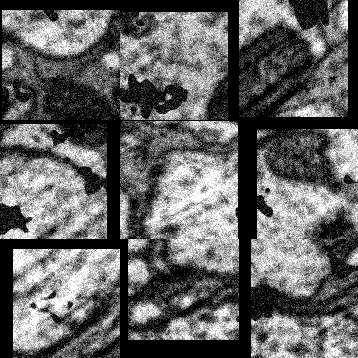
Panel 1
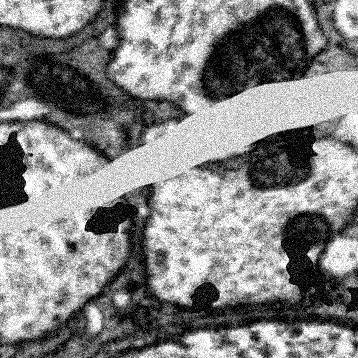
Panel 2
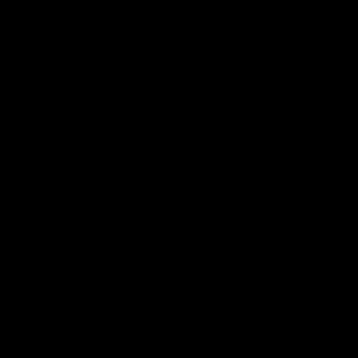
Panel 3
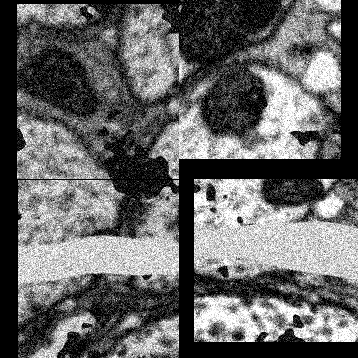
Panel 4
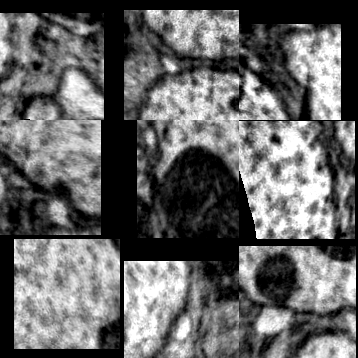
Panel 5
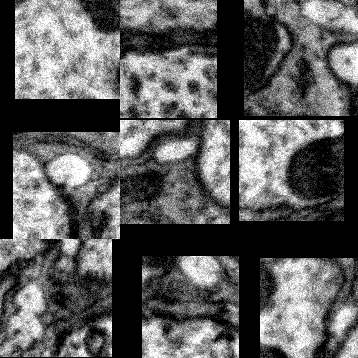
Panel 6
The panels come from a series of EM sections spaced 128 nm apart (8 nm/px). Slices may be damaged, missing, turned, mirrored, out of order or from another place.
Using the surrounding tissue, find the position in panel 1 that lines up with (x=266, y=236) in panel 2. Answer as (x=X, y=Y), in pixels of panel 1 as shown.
(x=282, y=238)

